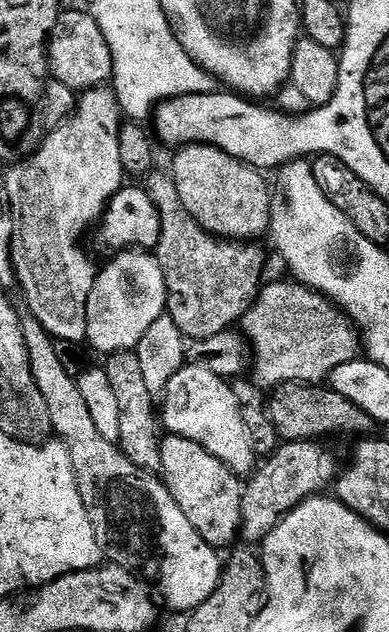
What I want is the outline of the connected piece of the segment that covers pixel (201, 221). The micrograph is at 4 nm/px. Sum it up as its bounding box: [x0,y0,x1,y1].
[172,144,272,242]

